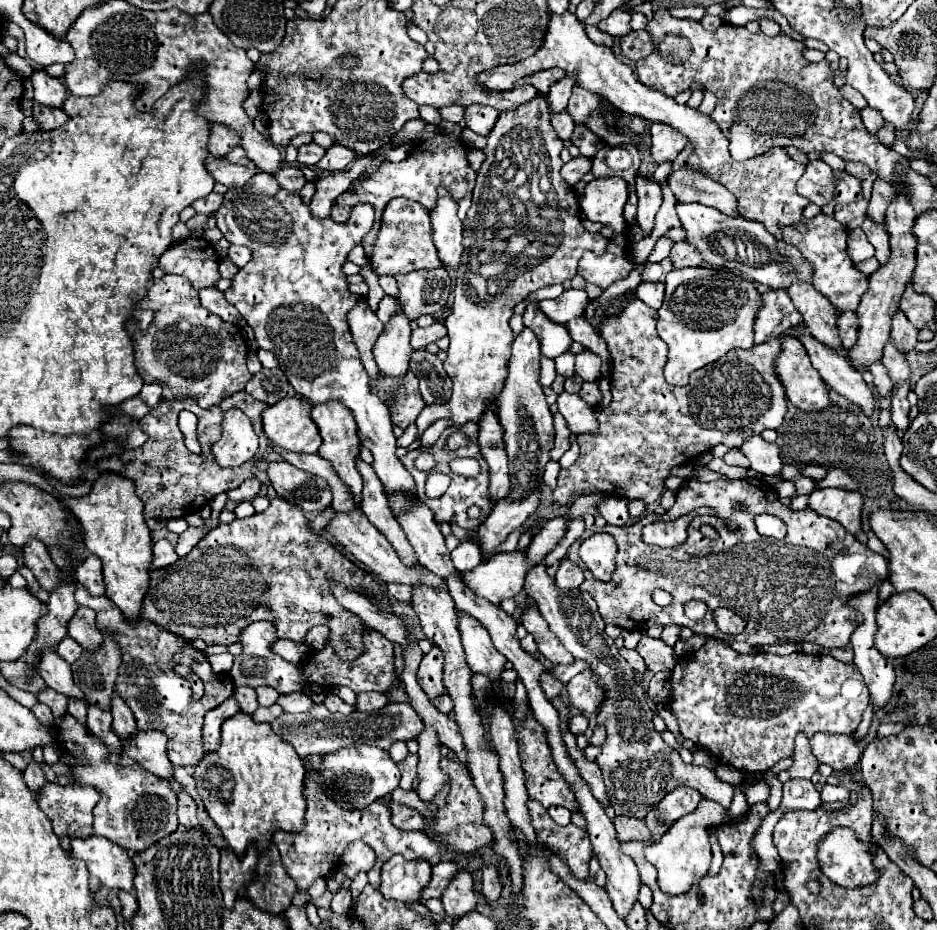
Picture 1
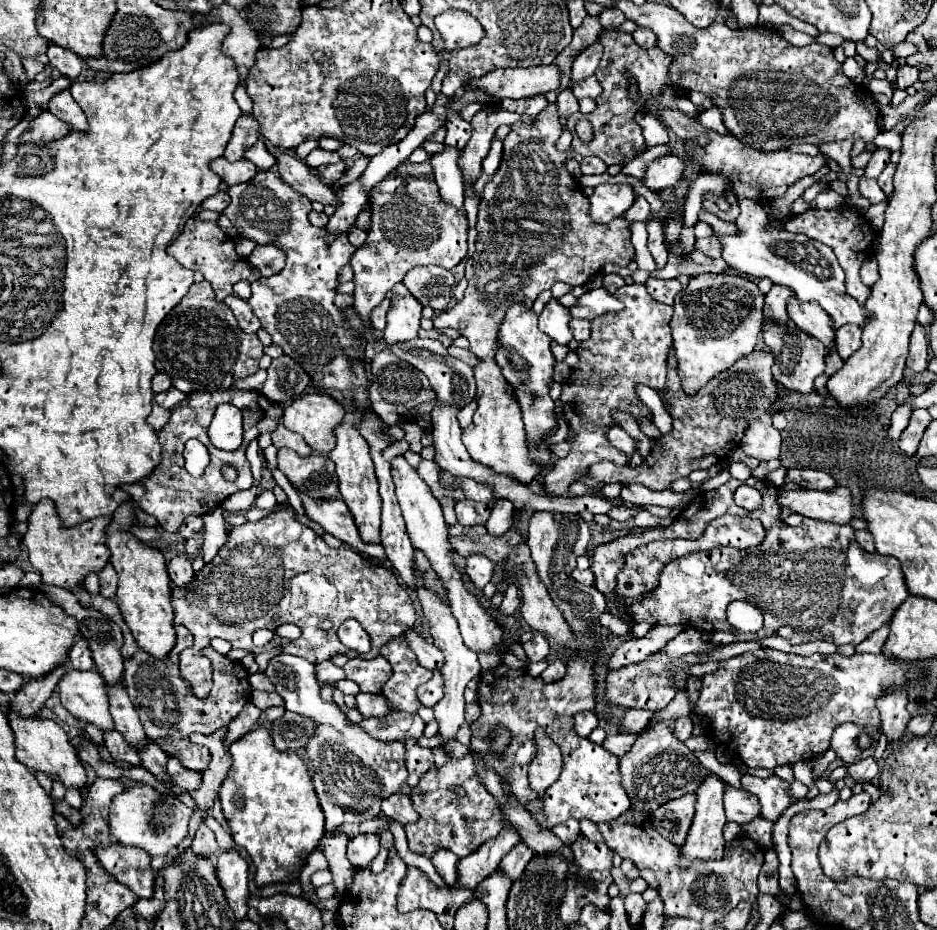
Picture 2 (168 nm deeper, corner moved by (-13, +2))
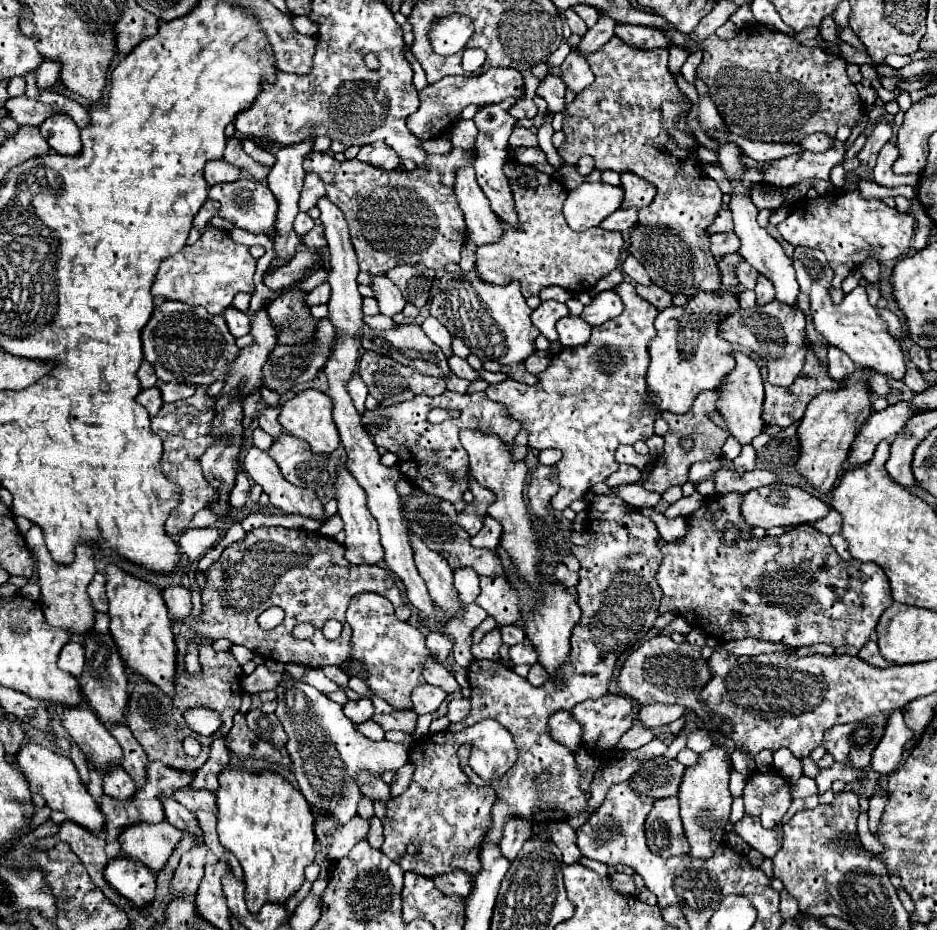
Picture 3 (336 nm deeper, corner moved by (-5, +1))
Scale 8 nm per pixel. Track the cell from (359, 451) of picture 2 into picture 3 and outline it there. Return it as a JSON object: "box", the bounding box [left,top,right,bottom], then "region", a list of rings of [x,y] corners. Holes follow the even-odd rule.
{"box":[335,463,383,565],"region":[[[339,463],[335,469],[335,499],[337,499],[337,507],[339,507],[339,515],[345,523],[345,559],[349,559],[349,563],[369,563],[375,565],[383,559],[383,547],[379,543],[379,531],[377,531],[377,521],[373,519],[373,515],[367,509],[367,499],[365,499],[365,491],[361,491],[361,485],[353,479],[353,475],[349,475],[349,469],[345,467],[345,463]]]}

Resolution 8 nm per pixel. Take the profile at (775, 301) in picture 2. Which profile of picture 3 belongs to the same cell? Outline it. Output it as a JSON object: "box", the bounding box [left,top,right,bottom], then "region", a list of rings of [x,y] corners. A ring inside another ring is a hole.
{"box":[755,275,775,305],"region":[[[759,275],[755,293],[757,293],[757,305],[769,303],[769,301],[775,299],[775,295],[773,295],[773,283],[771,283],[767,277],[763,277],[763,275]]]}

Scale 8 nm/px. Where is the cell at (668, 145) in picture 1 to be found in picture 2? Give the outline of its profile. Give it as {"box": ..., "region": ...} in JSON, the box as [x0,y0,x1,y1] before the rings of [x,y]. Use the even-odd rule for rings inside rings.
{"box":[641,154,687,192],"region":[[[669,154],[669,156],[657,158],[651,164],[647,164],[647,170],[645,170],[645,176],[641,182],[651,192],[663,192],[677,184],[677,180],[683,176],[685,168],[687,166],[679,156]]]}

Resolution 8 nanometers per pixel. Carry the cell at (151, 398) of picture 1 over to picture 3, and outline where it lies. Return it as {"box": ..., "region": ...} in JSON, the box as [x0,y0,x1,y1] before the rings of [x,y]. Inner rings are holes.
{"box":[137,361,157,389],"region":[[[147,361],[141,363],[141,369],[137,371],[137,377],[139,377],[143,389],[149,389],[149,387],[155,387],[157,385],[157,375],[155,375],[153,367]]]}

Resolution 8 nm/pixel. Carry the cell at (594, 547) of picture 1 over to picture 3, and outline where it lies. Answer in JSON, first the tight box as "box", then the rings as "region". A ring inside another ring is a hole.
{"box":[449,495,663,845],"region":[[[597,495],[597,499],[587,507],[587,513],[587,529],[595,531],[597,539],[591,545],[571,547],[573,555],[581,563],[577,603],[581,605],[583,615],[571,633],[569,657],[557,675],[541,687],[533,687],[501,661],[473,661],[469,667],[471,715],[461,723],[449,725],[451,731],[459,733],[477,721],[495,719],[513,735],[517,747],[517,763],[501,779],[485,783],[497,791],[497,799],[493,805],[493,827],[481,845],[499,845],[505,819],[511,817],[529,823],[549,823],[589,813],[591,791],[579,787],[583,773],[577,767],[575,755],[551,739],[549,715],[561,709],[571,709],[587,699],[603,697],[609,689],[619,653],[629,645],[639,643],[639,639],[653,629],[653,621],[659,617],[657,609],[661,589],[655,575],[663,557],[657,547],[659,531],[655,523],[641,513],[629,513],[621,499],[607,495]],[[541,771],[551,771],[551,779],[535,787],[533,775]]]}

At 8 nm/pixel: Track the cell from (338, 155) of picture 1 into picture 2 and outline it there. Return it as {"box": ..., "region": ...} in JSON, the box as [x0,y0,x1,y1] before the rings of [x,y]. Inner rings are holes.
{"box":[317,162,345,186],"region":[[[337,162],[337,164],[329,164],[329,166],[319,166],[317,172],[319,172],[319,178],[323,184],[331,186],[333,182],[337,182],[341,176],[343,176],[343,170],[345,170],[345,162]]]}

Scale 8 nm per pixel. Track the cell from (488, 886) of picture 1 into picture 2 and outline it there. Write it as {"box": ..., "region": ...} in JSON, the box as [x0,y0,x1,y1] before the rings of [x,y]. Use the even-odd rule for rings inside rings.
{"box":[501,842,533,880],"region":[[[519,842],[503,860],[501,860],[501,870],[505,870],[505,874],[509,874],[511,880],[521,878],[523,868],[527,866],[527,862],[533,858],[533,850],[529,850],[529,846],[525,842]]]}

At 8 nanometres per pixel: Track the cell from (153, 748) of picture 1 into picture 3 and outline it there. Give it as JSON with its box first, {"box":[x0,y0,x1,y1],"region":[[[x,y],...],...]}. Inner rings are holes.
{"box":[173,787,215,813],"region":[[[181,787],[181,791],[173,791],[173,799],[193,813],[197,809],[209,811],[215,805],[215,795],[211,791],[193,791],[193,787]]]}

